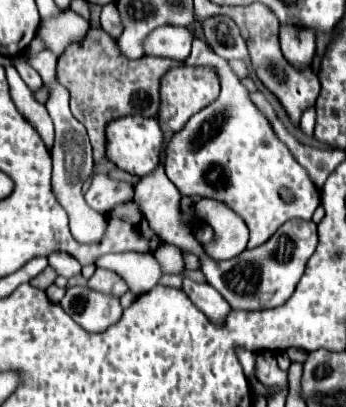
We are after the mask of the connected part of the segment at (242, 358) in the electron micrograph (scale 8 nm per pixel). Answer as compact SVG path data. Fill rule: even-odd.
M237 348L237 356L239 356L239 362L243 366L243 372L249 380L255 380L255 354L245 350L245 348Z

